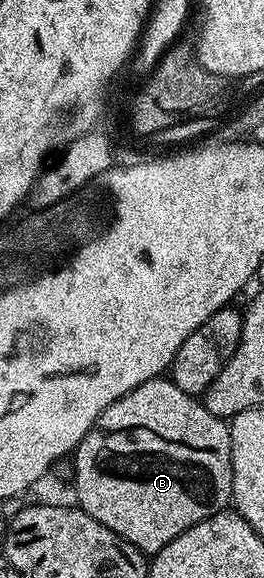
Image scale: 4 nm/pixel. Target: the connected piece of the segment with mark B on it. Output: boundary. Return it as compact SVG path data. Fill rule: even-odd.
M169 377L144 381L144 385L136 385L136 389L124 393L124 397L120 397L120 401L108 405L108 409L104 409L104 413L100 413L100 417L92 425L90 432L79 441L78 450L72 455L72 462L75 469L76 493L78 494L77 506L90 514L96 521L100 521L100 525L112 529L112 533L116 533L124 541L136 545L136 549L140 549L142 554L147 557L153 557L160 549L164 549L164 545L168 545L168 541L172 541L176 537L180 537L180 533L192 529L192 525L212 517L218 511L227 510L232 499L232 453L230 452L229 422L208 413L206 404L201 398L184 393L184 389L180 389Z

